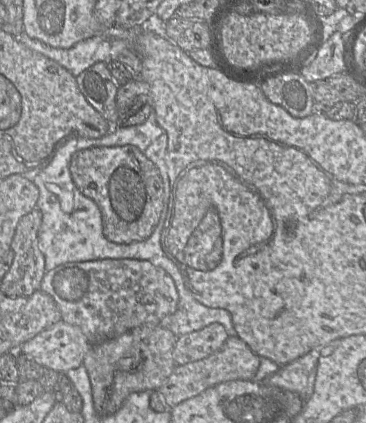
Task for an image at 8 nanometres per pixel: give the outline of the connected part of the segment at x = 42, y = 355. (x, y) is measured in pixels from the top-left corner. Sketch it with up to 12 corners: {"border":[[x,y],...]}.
{"border":[[63,320],[24,342],[22,353],[66,373],[91,344]]}

